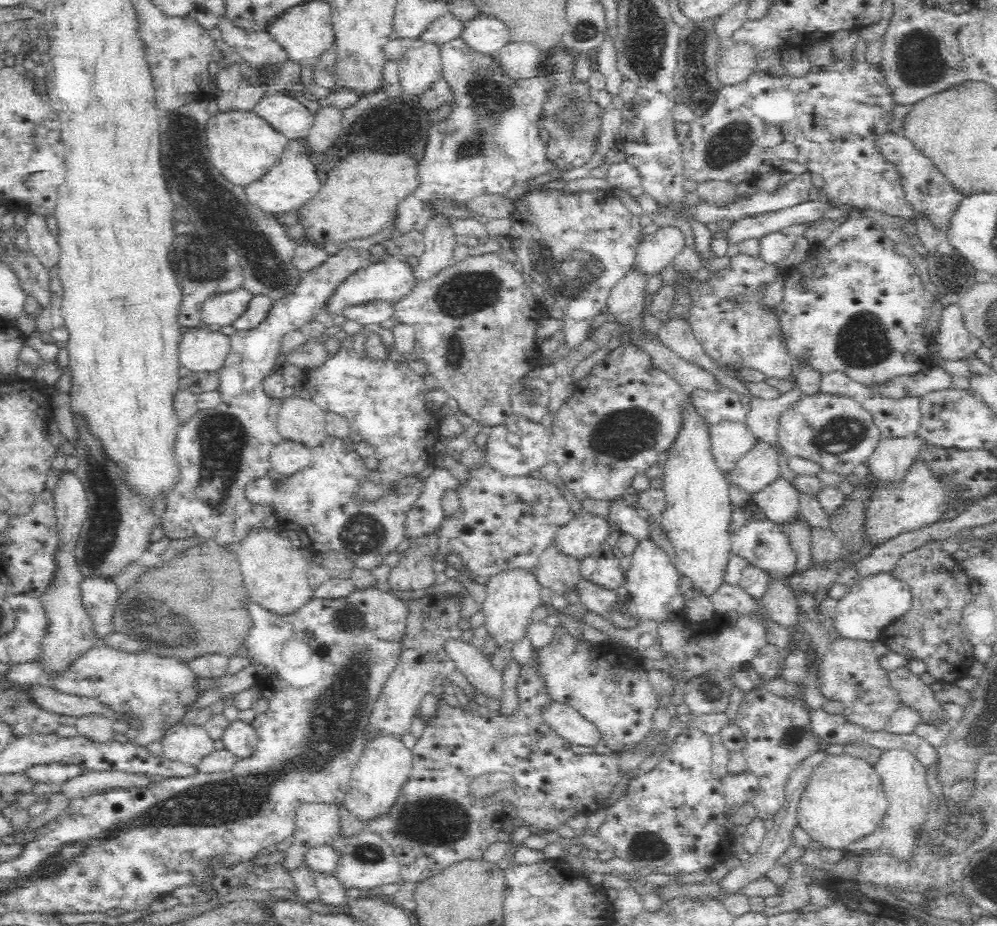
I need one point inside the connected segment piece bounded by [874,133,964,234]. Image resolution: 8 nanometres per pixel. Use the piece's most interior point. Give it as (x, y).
(934, 202)

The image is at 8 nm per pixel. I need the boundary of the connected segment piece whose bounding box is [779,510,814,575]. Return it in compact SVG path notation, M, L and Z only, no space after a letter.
M799 511L792 514L793 518L789 522L779 525L779 530L783 536L788 538L790 548L796 553L796 564L794 564L791 573L794 575L803 575L810 567L812 532L814 532L814 529Z

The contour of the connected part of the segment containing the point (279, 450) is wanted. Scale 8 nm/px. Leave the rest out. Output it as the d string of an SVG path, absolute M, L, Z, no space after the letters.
M284 440L272 449L269 457L272 475L281 480L302 472L312 461L312 452L304 445Z

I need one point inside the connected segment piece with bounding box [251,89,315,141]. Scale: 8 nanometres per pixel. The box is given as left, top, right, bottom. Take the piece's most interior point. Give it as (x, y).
(283, 112)

